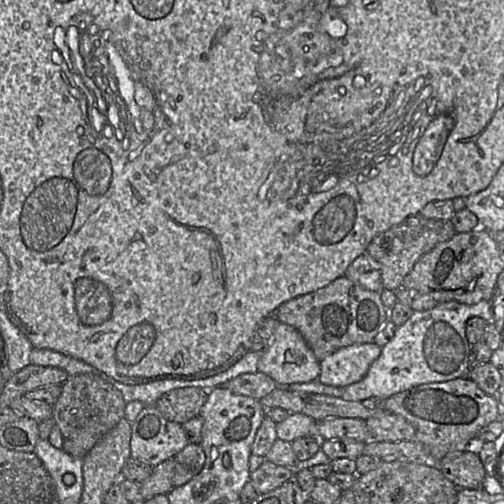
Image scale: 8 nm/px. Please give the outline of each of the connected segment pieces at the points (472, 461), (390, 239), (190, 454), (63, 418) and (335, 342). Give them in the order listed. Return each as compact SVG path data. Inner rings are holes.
M470 450L453 452L439 462L442 474L459 489L479 489L486 476L479 456Z
M418 213L376 235L367 246L366 253L380 265L383 288L396 290L402 287L404 277L424 254L437 244L448 241L455 234L456 231L451 220L428 219Z
M189 442L173 456L175 461L173 488L179 487L201 472L205 464L205 453L200 444Z
M93 374L71 375L62 384L62 392L53 405L52 418L60 429L62 450L83 458L91 448L125 417L122 393L113 385Z
M345 276L316 291L284 302L274 314L280 322L293 326L301 333L319 361L341 347L374 342L375 336L389 320L389 311L383 305L380 293L364 289Z

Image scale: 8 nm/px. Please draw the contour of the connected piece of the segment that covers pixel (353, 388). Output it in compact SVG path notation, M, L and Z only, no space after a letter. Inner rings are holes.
M449 301L439 303L429 310L414 311L404 324L396 328L392 339L381 348L380 356L360 381L336 387L325 385L316 379L307 383L292 383L287 390L363 402L383 400L421 384L468 377L472 369L472 352L465 327L467 320L472 317L480 317L486 322L494 323L491 301L480 301L473 305Z

